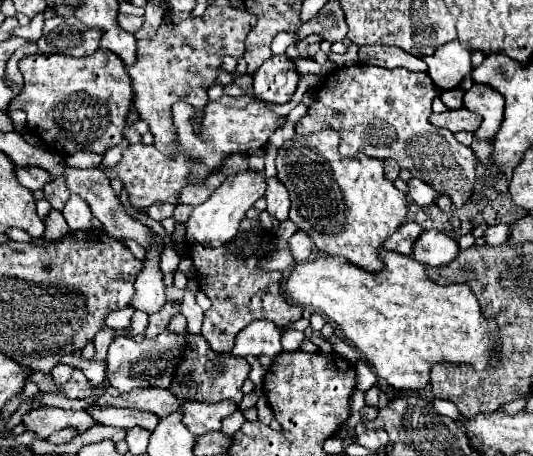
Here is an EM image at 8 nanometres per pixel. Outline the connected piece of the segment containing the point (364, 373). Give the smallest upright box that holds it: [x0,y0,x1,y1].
[356,359,376,392]

